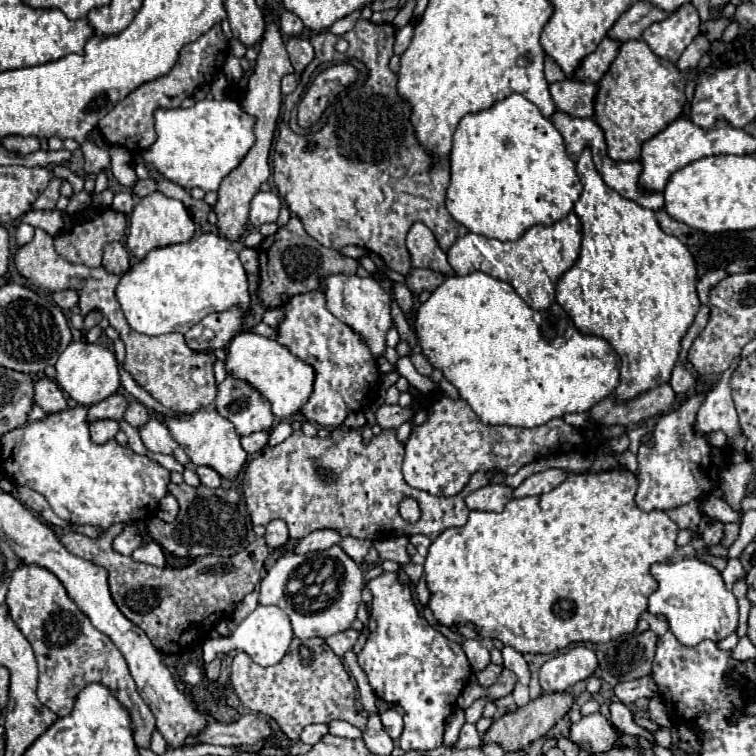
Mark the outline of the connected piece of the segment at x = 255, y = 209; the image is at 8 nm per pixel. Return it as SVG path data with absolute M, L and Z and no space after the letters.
M258 192L250 204L250 222L258 228L266 222L276 222L280 198L274 192Z

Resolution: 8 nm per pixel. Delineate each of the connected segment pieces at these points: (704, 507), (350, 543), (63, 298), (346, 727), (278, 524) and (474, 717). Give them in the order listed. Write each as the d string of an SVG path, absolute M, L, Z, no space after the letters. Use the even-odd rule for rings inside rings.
M708 496L702 504L700 504L700 510L710 516L710 518L718 518L722 522L740 522L742 520L742 512L738 510L732 510L722 498L718 496Z
M344 536L340 540L340 548L354 560L354 562L362 562L362 558L368 554L368 548L372 546L370 540L360 540L360 538L352 538L352 536Z
M62 290L62 292L54 292L52 298L54 298L54 302L56 302L60 308L70 310L70 308L74 308L74 306L78 304L80 294L78 294L78 290Z
M332 720L328 724L328 732L334 736L344 736L344 738L360 738L362 732L358 728L354 728L352 724L344 722L344 720Z
M272 520L266 526L266 544L268 548L278 548L288 540L288 526L284 520Z
M480 698L470 708L466 708L466 722L472 722L472 724L478 722L482 718L482 708L486 706L486 702L488 702L488 698Z

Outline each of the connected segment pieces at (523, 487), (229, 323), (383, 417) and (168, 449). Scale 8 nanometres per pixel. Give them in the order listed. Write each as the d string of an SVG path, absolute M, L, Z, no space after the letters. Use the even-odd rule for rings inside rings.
M550 468L538 474L532 474L530 478L526 478L516 490L514 490L514 498L524 498L524 496L540 496L544 492L554 490L558 484L562 484L566 480L568 472L562 468Z
M234 306L224 312L214 312L194 324L184 336L186 344L192 350L208 350L208 348L226 348L232 338L242 332L244 310Z
M384 404L384 406L380 406L376 410L376 422L382 428L398 428L406 420L410 420L410 416L412 416L412 410L400 408L400 406L388 406L388 404Z
M150 416L150 420L138 428L140 432L140 438L144 442L144 446L150 450L150 452L162 452L162 454L170 454L174 456L180 464L186 464L188 462L188 456L186 452L180 448L180 444L172 438L170 430L164 426L162 420L158 420L156 416Z

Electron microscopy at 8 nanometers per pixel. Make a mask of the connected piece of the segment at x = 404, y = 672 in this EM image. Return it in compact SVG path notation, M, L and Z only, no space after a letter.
M384 572L366 586L374 596L372 616L376 630L368 636L358 664L366 672L376 696L404 712L404 730L398 738L398 746L402 750L438 748L442 746L446 720L456 708L456 700L472 674L462 644L448 640L420 616L410 586L398 580L398 572Z

